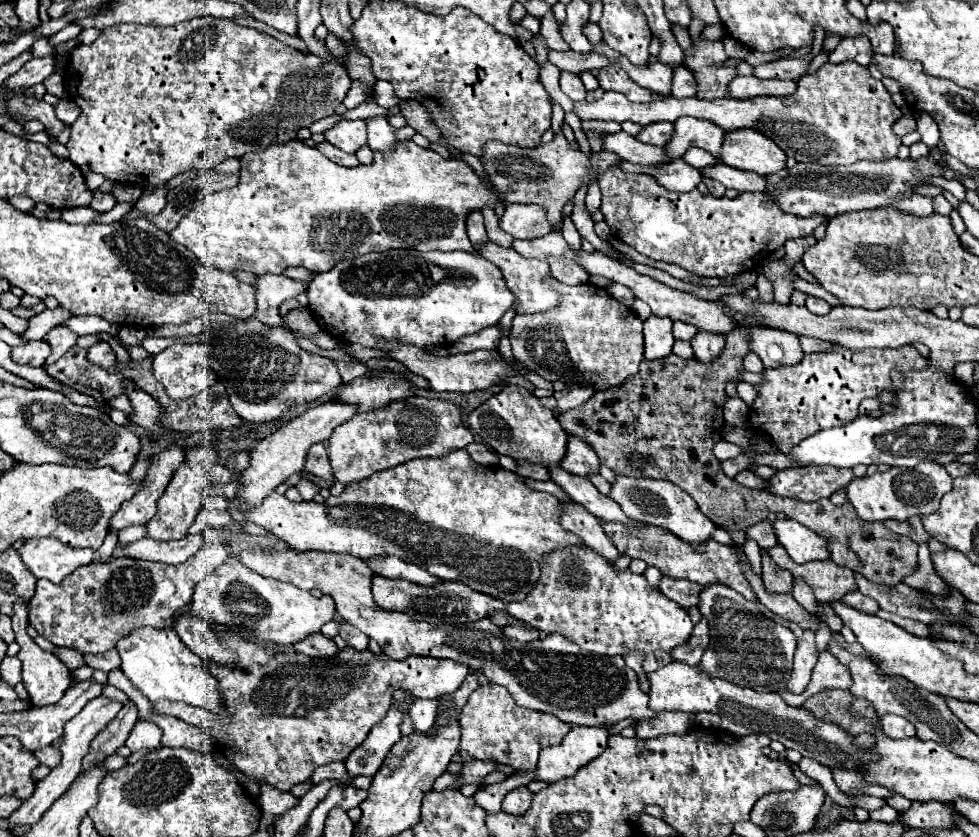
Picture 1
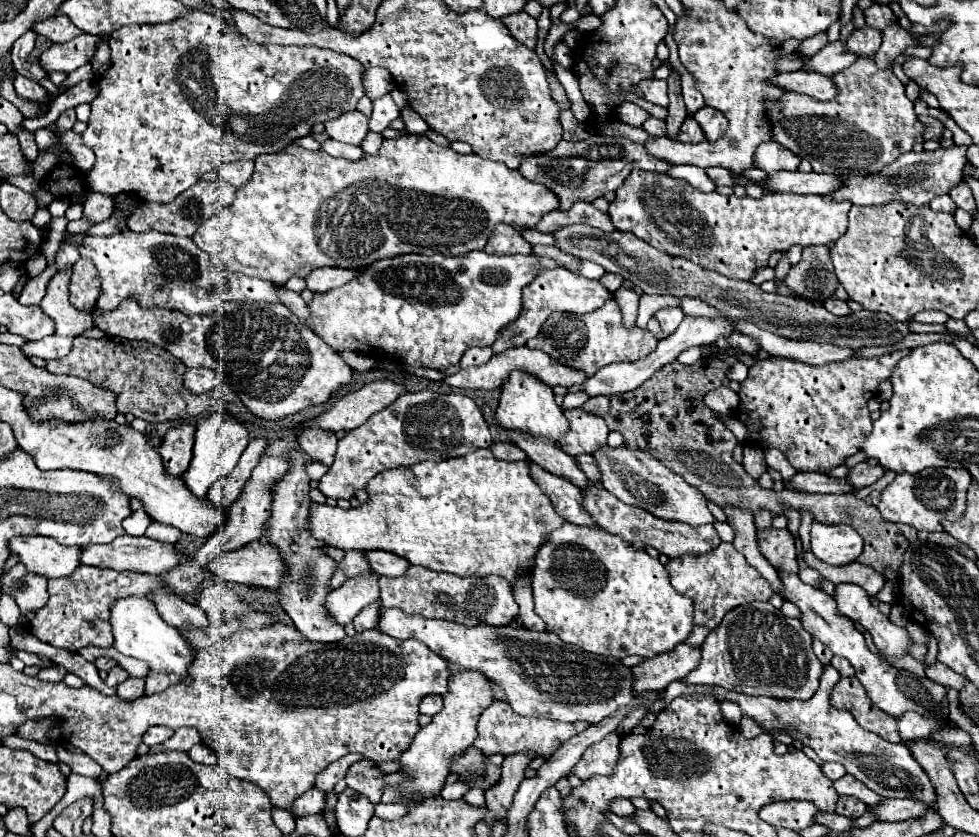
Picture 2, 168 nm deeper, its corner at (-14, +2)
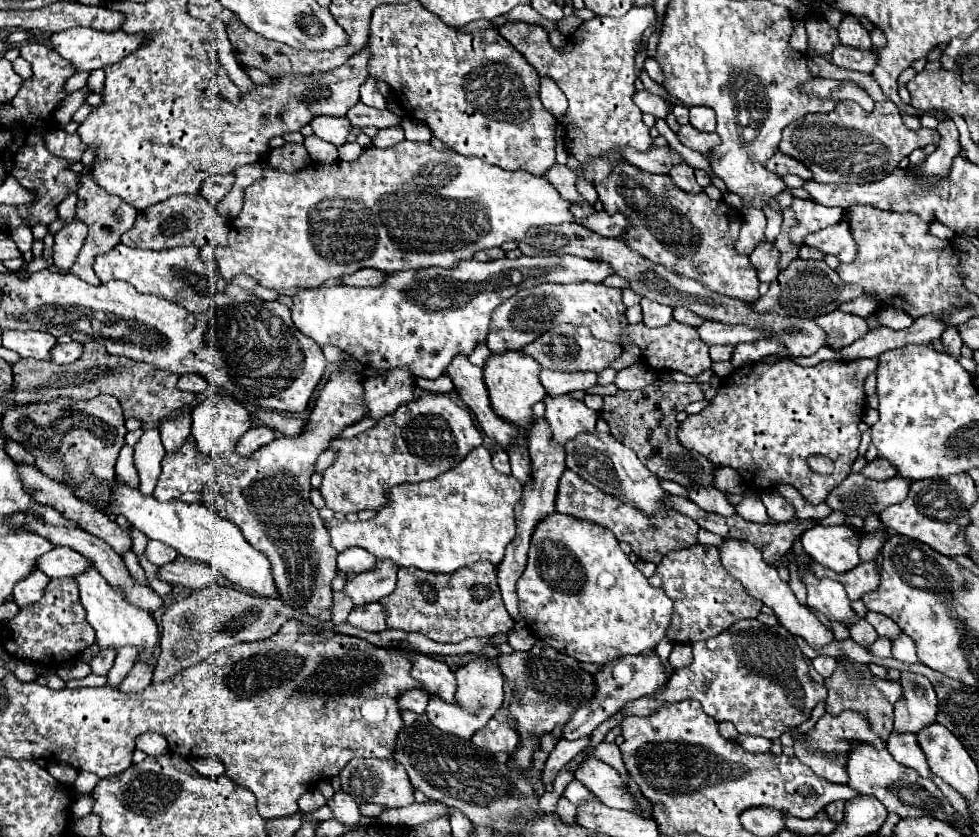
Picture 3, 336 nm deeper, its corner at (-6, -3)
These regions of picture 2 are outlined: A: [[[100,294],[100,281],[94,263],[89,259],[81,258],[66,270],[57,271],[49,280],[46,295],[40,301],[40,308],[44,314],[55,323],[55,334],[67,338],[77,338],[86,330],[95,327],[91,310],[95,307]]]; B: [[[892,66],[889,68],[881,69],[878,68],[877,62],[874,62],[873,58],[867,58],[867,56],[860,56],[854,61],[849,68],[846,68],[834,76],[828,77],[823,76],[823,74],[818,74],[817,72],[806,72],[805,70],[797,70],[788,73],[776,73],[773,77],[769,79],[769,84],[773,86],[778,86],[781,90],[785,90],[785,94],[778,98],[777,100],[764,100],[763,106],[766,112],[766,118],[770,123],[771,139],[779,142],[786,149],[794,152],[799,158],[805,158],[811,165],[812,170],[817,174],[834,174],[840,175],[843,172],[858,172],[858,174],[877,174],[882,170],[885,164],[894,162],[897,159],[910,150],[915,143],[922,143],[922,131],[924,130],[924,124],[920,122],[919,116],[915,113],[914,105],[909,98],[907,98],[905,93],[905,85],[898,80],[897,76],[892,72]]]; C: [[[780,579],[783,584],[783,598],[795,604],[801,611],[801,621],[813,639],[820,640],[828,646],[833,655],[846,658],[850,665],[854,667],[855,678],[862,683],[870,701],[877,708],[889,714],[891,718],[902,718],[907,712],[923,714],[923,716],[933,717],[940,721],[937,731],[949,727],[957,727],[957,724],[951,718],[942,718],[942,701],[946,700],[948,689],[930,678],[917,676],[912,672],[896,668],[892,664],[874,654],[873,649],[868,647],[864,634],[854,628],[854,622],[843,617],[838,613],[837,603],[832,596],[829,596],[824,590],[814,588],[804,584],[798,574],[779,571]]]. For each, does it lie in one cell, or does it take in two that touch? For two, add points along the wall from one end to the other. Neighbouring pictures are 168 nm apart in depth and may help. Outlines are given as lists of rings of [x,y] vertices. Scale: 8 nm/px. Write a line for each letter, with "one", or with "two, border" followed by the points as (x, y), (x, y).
A: two, border (72, 267), (68, 283), (68, 300), (77, 309), (90, 312)
B: two, border (831, 77), (836, 92), (834, 97), (830, 99), (816, 99), (805, 93), (785, 91)
C: one

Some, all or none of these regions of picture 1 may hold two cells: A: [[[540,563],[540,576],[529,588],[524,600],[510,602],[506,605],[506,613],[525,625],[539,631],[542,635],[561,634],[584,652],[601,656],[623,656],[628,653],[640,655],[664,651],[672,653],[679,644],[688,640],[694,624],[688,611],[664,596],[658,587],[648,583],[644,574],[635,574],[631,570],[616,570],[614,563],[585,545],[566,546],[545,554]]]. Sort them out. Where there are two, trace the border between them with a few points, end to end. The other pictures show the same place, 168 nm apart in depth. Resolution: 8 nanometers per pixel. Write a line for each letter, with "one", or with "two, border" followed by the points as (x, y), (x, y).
A: one

